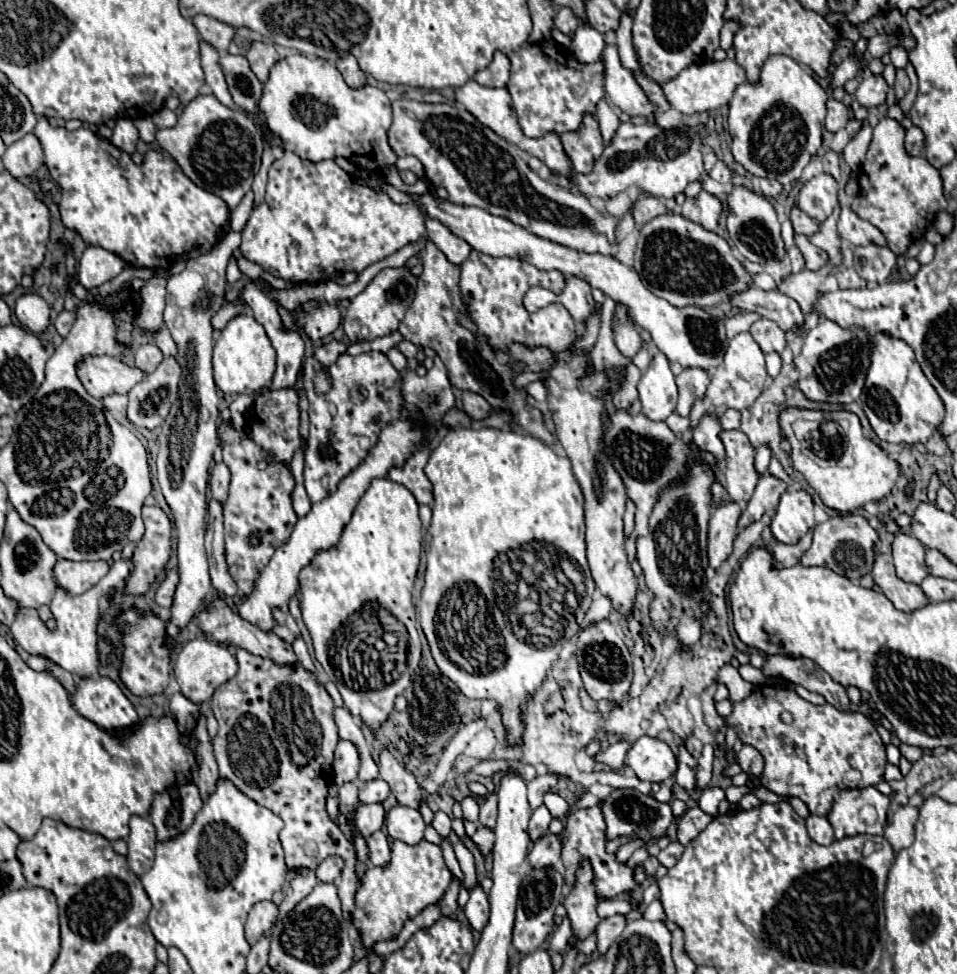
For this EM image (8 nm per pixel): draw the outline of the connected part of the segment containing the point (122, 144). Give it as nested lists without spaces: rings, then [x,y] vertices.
[[[119,119],[115,129],[113,129],[113,137],[111,137],[111,143],[125,151],[125,153],[133,153],[135,151],[135,145],[139,141],[139,133],[135,129],[135,125],[129,121],[129,119]]]

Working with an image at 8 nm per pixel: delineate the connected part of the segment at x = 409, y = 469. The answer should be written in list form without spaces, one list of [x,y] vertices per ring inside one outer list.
[[[425,441],[411,453],[409,459],[405,459],[403,467],[389,469],[389,479],[405,485],[413,493],[417,503],[425,503],[425,505],[431,505],[431,481],[423,473],[429,455],[431,455],[429,441]]]

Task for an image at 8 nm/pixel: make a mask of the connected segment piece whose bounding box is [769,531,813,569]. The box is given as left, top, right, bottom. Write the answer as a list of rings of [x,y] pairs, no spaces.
[[[809,531],[803,539],[799,539],[799,543],[795,543],[791,547],[785,543],[773,543],[769,547],[769,551],[773,555],[773,567],[783,569],[783,567],[797,565],[799,557],[807,551],[807,547],[811,547],[811,535],[813,535],[813,531]]]

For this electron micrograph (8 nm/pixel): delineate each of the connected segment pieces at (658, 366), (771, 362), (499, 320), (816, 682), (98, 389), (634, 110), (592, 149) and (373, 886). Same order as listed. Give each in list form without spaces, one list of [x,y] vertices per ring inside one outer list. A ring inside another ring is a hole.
[[[657,353],[653,365],[643,373],[639,381],[639,401],[643,415],[651,421],[665,421],[677,403],[675,375],[669,369],[669,361],[663,353]]]
[[[775,351],[767,353],[765,359],[767,359],[767,371],[769,371],[769,375],[771,377],[779,375],[779,371],[781,371],[781,357],[779,357],[779,353],[775,353]]]
[[[471,251],[467,261],[461,265],[461,291],[469,295],[467,309],[471,311],[479,333],[487,335],[489,343],[497,351],[507,351],[507,345],[513,341],[527,347],[543,345],[551,351],[563,351],[575,341],[575,321],[561,303],[551,303],[533,313],[523,307],[523,295],[531,287],[545,287],[553,293],[559,293],[563,291],[563,279],[565,277],[559,271],[539,271],[521,259],[491,257],[483,255],[481,251]]]
[[[765,655],[765,663],[761,667],[765,677],[783,677],[795,685],[803,685],[809,691],[815,691],[827,699],[827,703],[847,711],[853,709],[845,687],[835,683],[821,667],[817,667],[811,659],[805,657],[789,657],[789,655]]]
[[[95,355],[83,357],[77,363],[77,377],[81,379],[83,387],[95,399],[103,399],[115,393],[129,393],[129,389],[145,377],[137,367],[125,365],[117,357]]]
[[[607,43],[599,55],[599,61],[603,63],[603,77],[605,77],[605,93],[609,101],[623,113],[641,117],[645,121],[653,121],[655,105],[649,101],[645,91],[639,87],[639,83],[633,77],[633,71],[621,65],[617,45]]]
[[[585,115],[579,129],[565,131],[561,135],[567,157],[573,163],[575,173],[591,171],[591,163],[599,159],[599,151],[603,151],[603,137],[599,133],[599,123],[593,115]]]
[[[421,839],[417,845],[393,841],[391,861],[383,867],[369,867],[363,873],[359,889],[355,893],[351,925],[359,931],[361,945],[369,949],[377,941],[395,939],[407,919],[417,917],[427,905],[437,903],[445,895],[451,881],[453,875],[443,861],[439,845],[433,845],[425,839]]]

